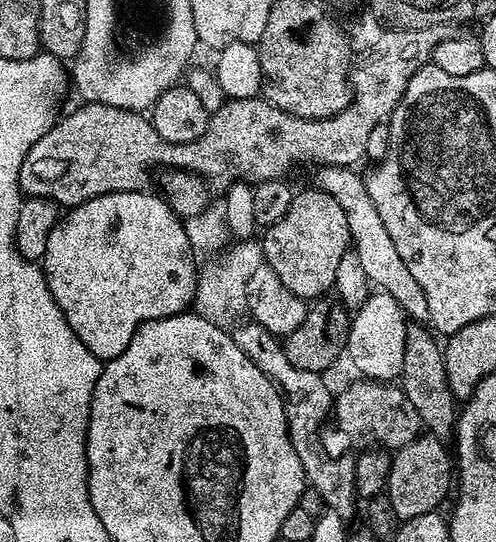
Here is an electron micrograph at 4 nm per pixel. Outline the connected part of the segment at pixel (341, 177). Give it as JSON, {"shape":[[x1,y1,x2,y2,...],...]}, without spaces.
{"shape":[[326,165,319,170,319,188,330,194,332,198,346,211,346,219,352,236,350,245,358,255,362,268,366,270,366,279,381,293,390,294,409,318,417,322,428,321,426,295,422,295,422,287,418,287,414,275,410,275,402,255,398,255,398,247,394,247,394,239,390,239,382,215,378,215,378,207,374,207,374,199,370,199,365,178,356,174,357,170,343,165]]}

